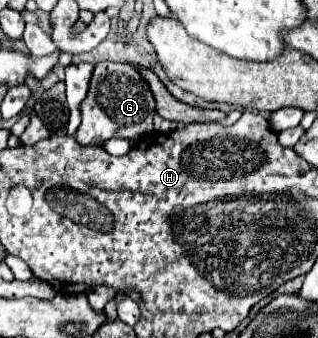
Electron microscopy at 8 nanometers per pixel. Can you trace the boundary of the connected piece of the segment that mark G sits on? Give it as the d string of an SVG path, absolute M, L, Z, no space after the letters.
M97 63L87 101L81 105L81 125L75 133L75 139L81 145L103 145L107 139L143 139L153 133L153 115L155 99L145 85L139 71L129 63Z

